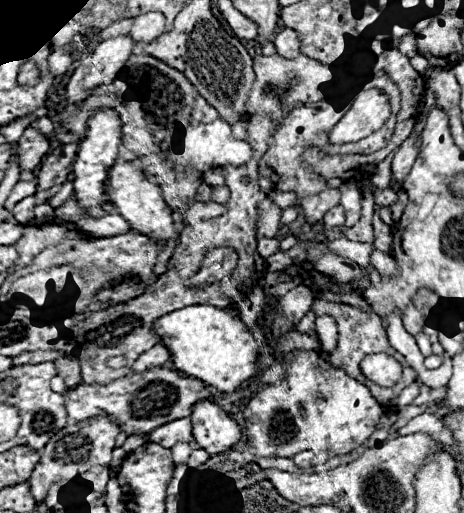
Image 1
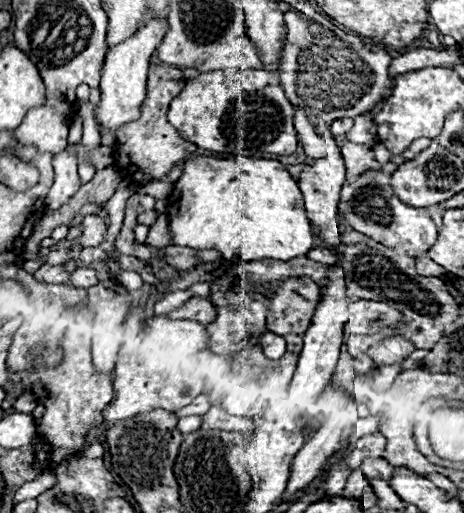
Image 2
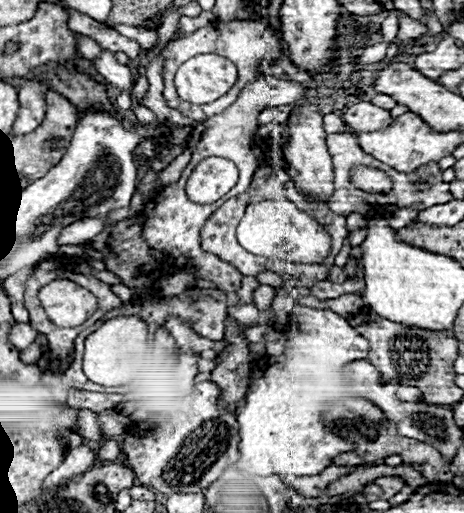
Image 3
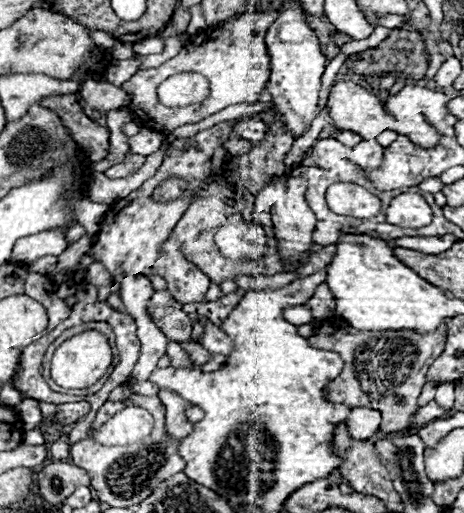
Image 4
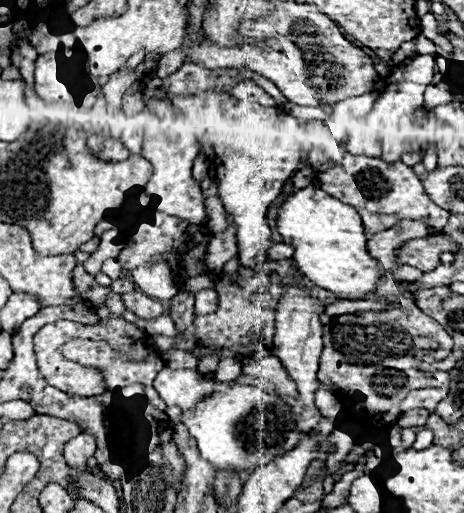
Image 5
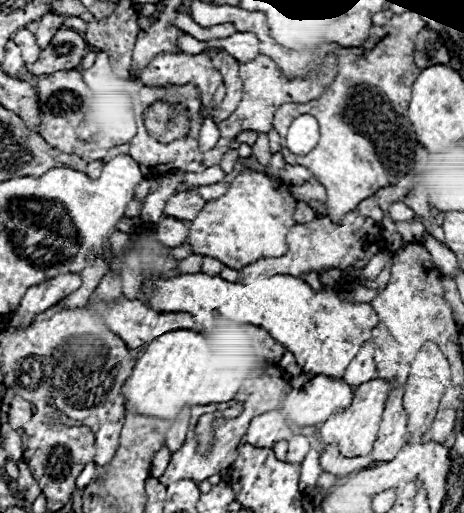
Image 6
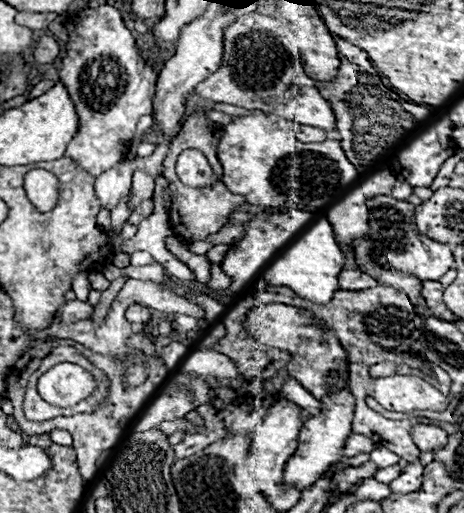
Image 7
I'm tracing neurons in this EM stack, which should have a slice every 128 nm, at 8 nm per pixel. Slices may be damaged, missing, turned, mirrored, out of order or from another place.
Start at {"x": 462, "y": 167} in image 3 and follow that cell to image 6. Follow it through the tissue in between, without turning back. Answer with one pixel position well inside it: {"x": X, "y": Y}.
{"x": 211, "y": 505}

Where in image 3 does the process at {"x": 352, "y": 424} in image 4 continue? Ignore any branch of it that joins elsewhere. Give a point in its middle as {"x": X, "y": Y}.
{"x": 410, "y": 394}

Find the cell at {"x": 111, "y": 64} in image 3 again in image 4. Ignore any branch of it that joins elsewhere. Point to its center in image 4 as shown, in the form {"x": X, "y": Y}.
{"x": 104, "y": 97}

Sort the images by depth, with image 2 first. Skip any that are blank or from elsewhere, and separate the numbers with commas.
2, 7, 1, 5, 6, 4, 3

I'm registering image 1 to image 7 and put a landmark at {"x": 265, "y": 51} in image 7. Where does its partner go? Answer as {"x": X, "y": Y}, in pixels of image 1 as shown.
{"x": 379, "y": 508}

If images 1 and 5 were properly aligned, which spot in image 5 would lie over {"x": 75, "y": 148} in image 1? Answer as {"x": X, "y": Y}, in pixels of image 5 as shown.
{"x": 316, "y": 465}

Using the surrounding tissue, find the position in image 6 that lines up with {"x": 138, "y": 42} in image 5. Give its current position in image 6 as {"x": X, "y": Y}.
{"x": 460, "y": 273}

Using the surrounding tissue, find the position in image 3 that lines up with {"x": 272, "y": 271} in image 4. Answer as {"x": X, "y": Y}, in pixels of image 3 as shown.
{"x": 302, "y": 251}

